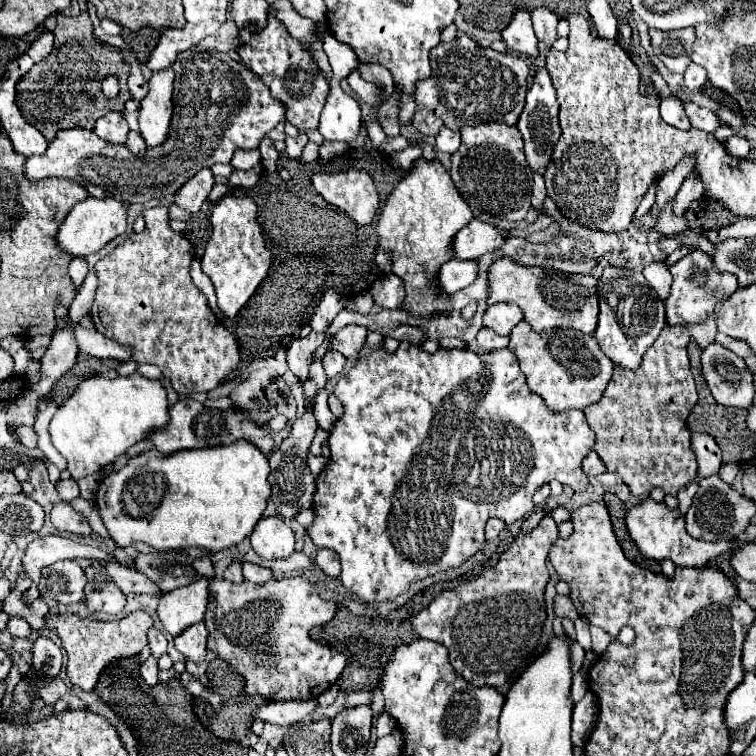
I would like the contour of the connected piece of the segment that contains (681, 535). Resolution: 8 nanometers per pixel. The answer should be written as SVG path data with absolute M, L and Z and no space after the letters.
M650 497L626 513L626 527L640 553L648 559L712 559L730 549L728 541L698 541L686 533L680 511L670 511L664 503L654 503Z

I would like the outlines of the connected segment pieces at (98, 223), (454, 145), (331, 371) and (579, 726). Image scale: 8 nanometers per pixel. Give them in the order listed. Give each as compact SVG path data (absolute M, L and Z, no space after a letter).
M88 197L72 207L72 211L66 215L56 239L58 239L58 245L62 249L66 249L66 253L70 253L72 257L86 257L90 253L100 251L114 237L122 235L126 231L126 227L128 227L128 213L126 213L122 201L112 199L112 197L108 197L108 199Z
M442 127L440 133L436 135L436 147L444 153L454 153L458 151L460 147L460 133L448 129L448 127Z
M328 351L328 353L322 357L322 367L324 367L328 379L336 377L336 375L344 369L344 363L346 363L346 359L344 359L342 355L338 355L336 351Z
M586 691L584 699L574 705L574 715L572 715L572 743L574 745L584 745L590 731L594 729L598 717L598 707L592 691Z

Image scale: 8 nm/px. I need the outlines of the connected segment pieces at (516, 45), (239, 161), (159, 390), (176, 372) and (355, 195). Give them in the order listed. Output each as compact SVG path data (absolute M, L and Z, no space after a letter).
M516 9L510 25L502 31L502 39L508 49L518 51L520 55L538 57L538 39L532 29L532 19L526 9Z
M238 149L232 157L232 167L236 169L252 169L260 163L260 153L258 151L244 151L244 149Z
M134 373L130 377L90 377L84 379L74 393L58 407L50 421L52 445L66 459L72 479L82 479L102 471L128 447L138 443L148 431L168 423L166 389L160 381L152 381Z
M152 207L144 211L146 231L130 235L122 245L118 245L110 255L96 263L98 289L96 299L90 309L94 327L110 341L134 349L134 361L154 363L160 367L162 375L170 379L172 389L178 395L208 393L218 383L238 367L240 353L234 337L224 329L224 325L214 317L202 291L192 283L188 275L192 255L192 245L182 233L174 233L168 225L168 209Z
M316 173L312 183L318 191L322 191L322 195L326 195L326 203L340 209L338 215L346 215L348 221L358 225L370 225L374 221L378 211L378 193L368 173Z

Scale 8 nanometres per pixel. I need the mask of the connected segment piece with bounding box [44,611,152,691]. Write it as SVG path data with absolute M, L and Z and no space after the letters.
M134 611L120 621L96 621L96 619L80 619L78 615L48 615L46 629L54 631L62 639L62 647L68 653L68 667L66 673L72 685L80 687L82 691L92 691L102 669L106 663L112 663L120 657L138 655L146 645L146 631L152 627L152 617L146 611Z

